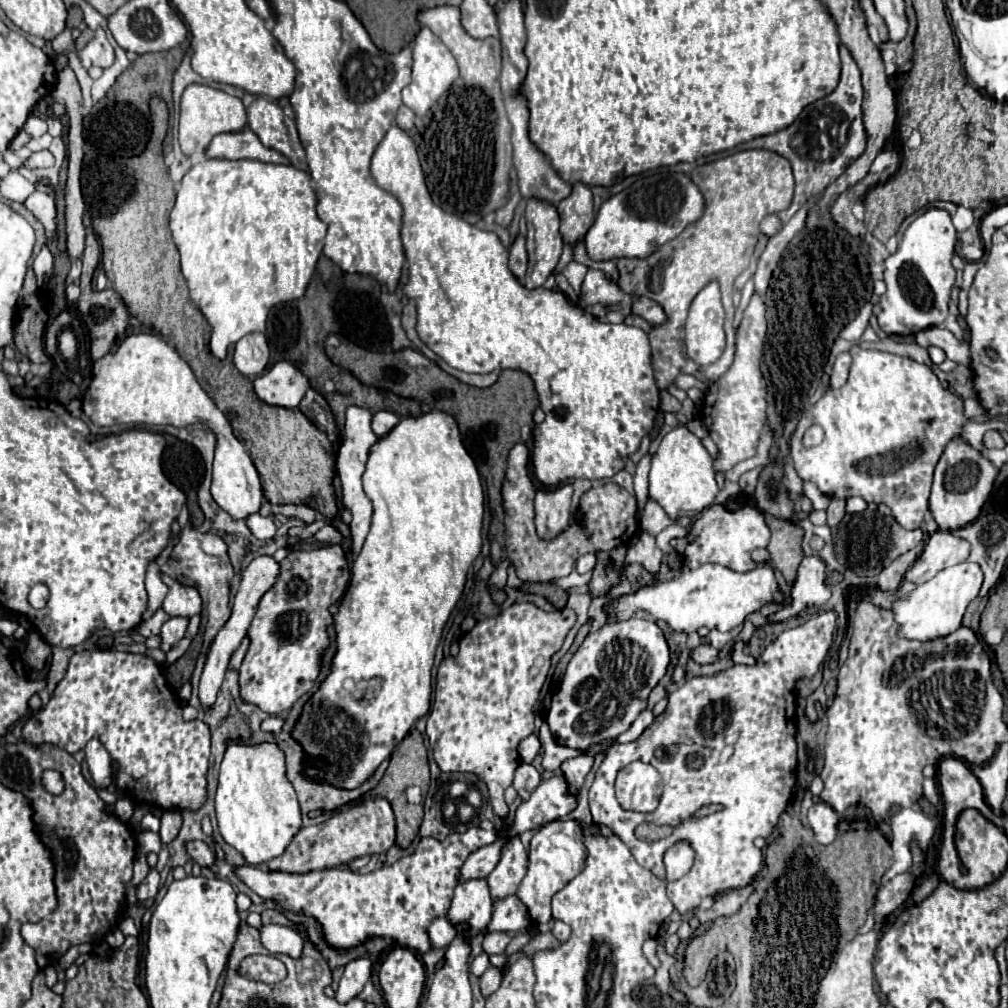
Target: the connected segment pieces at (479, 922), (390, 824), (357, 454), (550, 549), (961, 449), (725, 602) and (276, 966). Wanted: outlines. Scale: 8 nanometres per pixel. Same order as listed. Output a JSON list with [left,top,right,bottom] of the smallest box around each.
[[446,880,492,936],[268,798,396,874],[336,406,378,554],[502,444,636,582],[930,436,998,530],[606,564,782,634],[238,955,286,984]]

